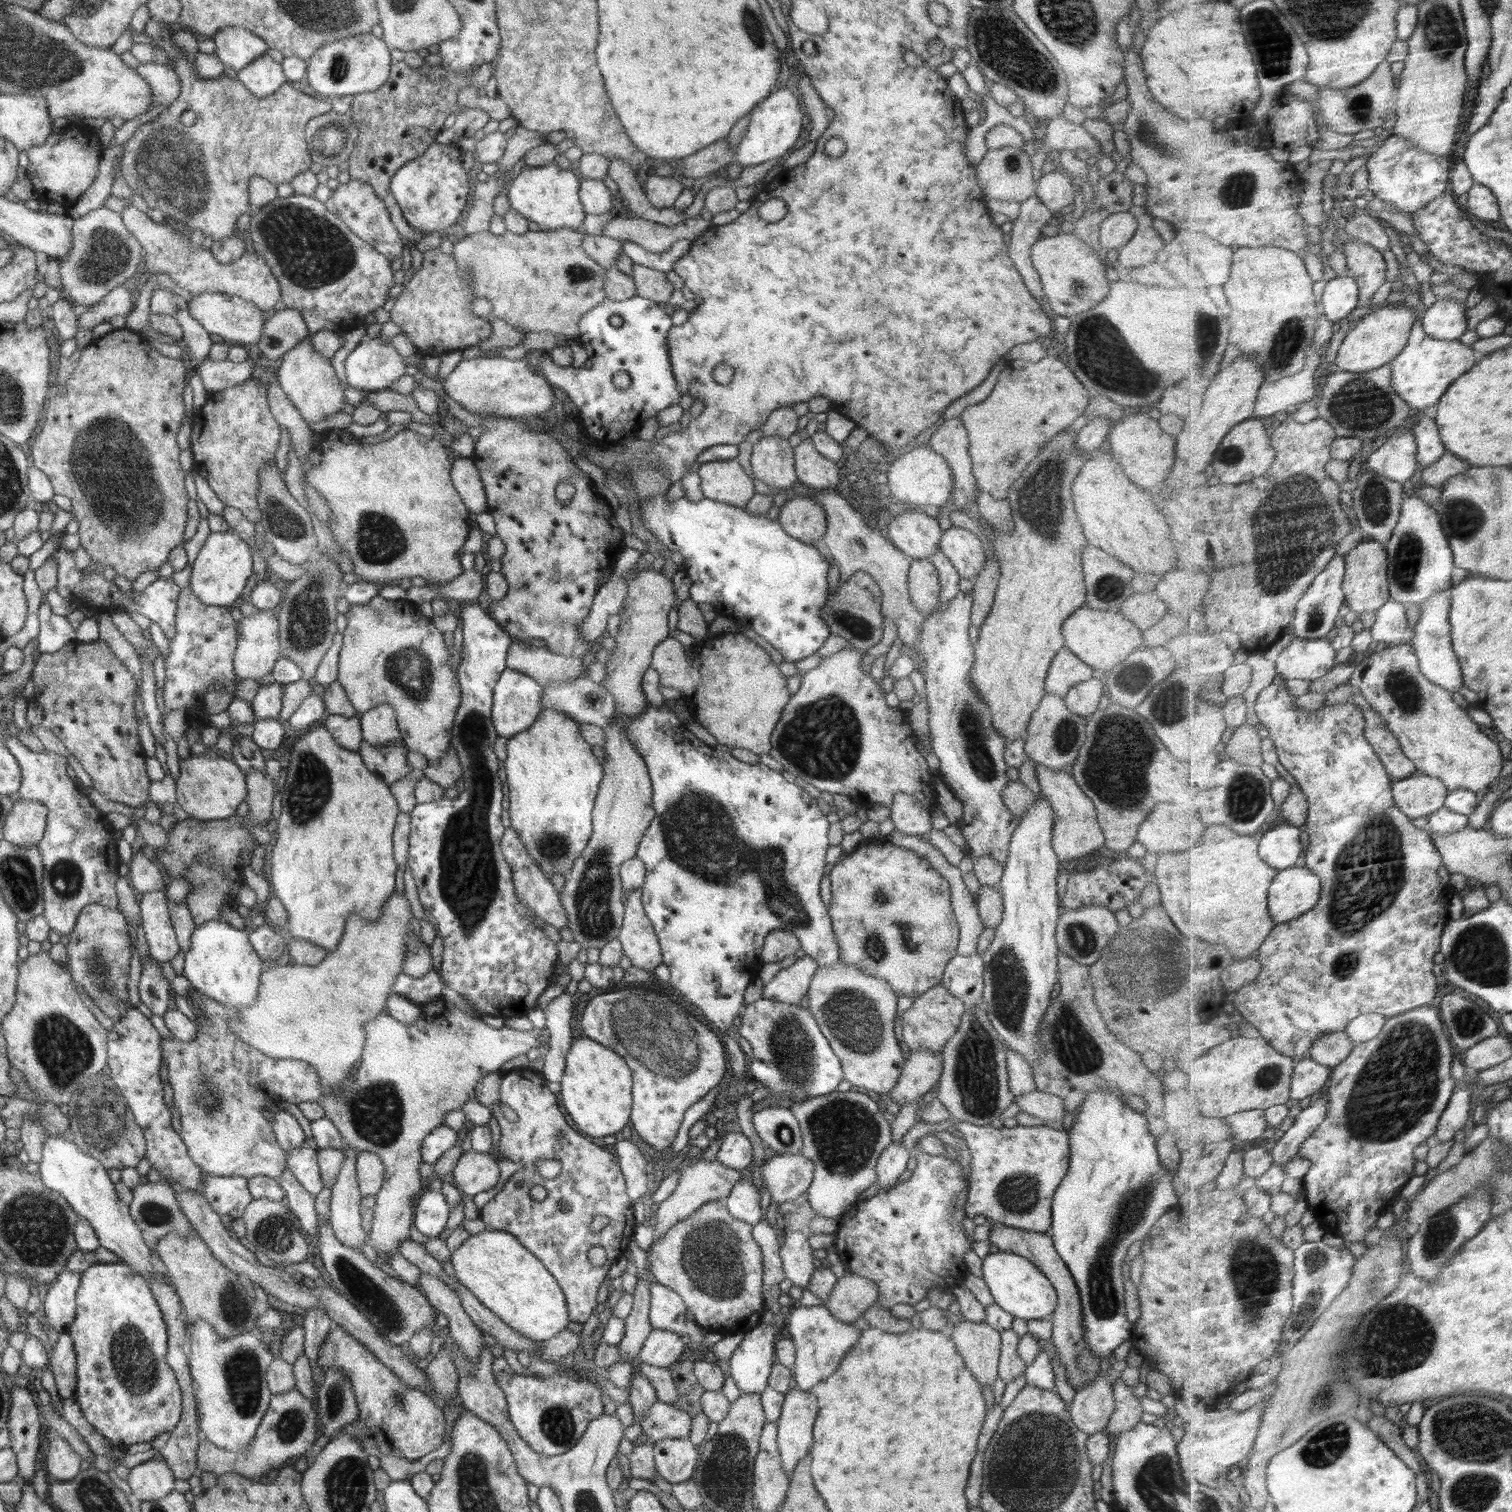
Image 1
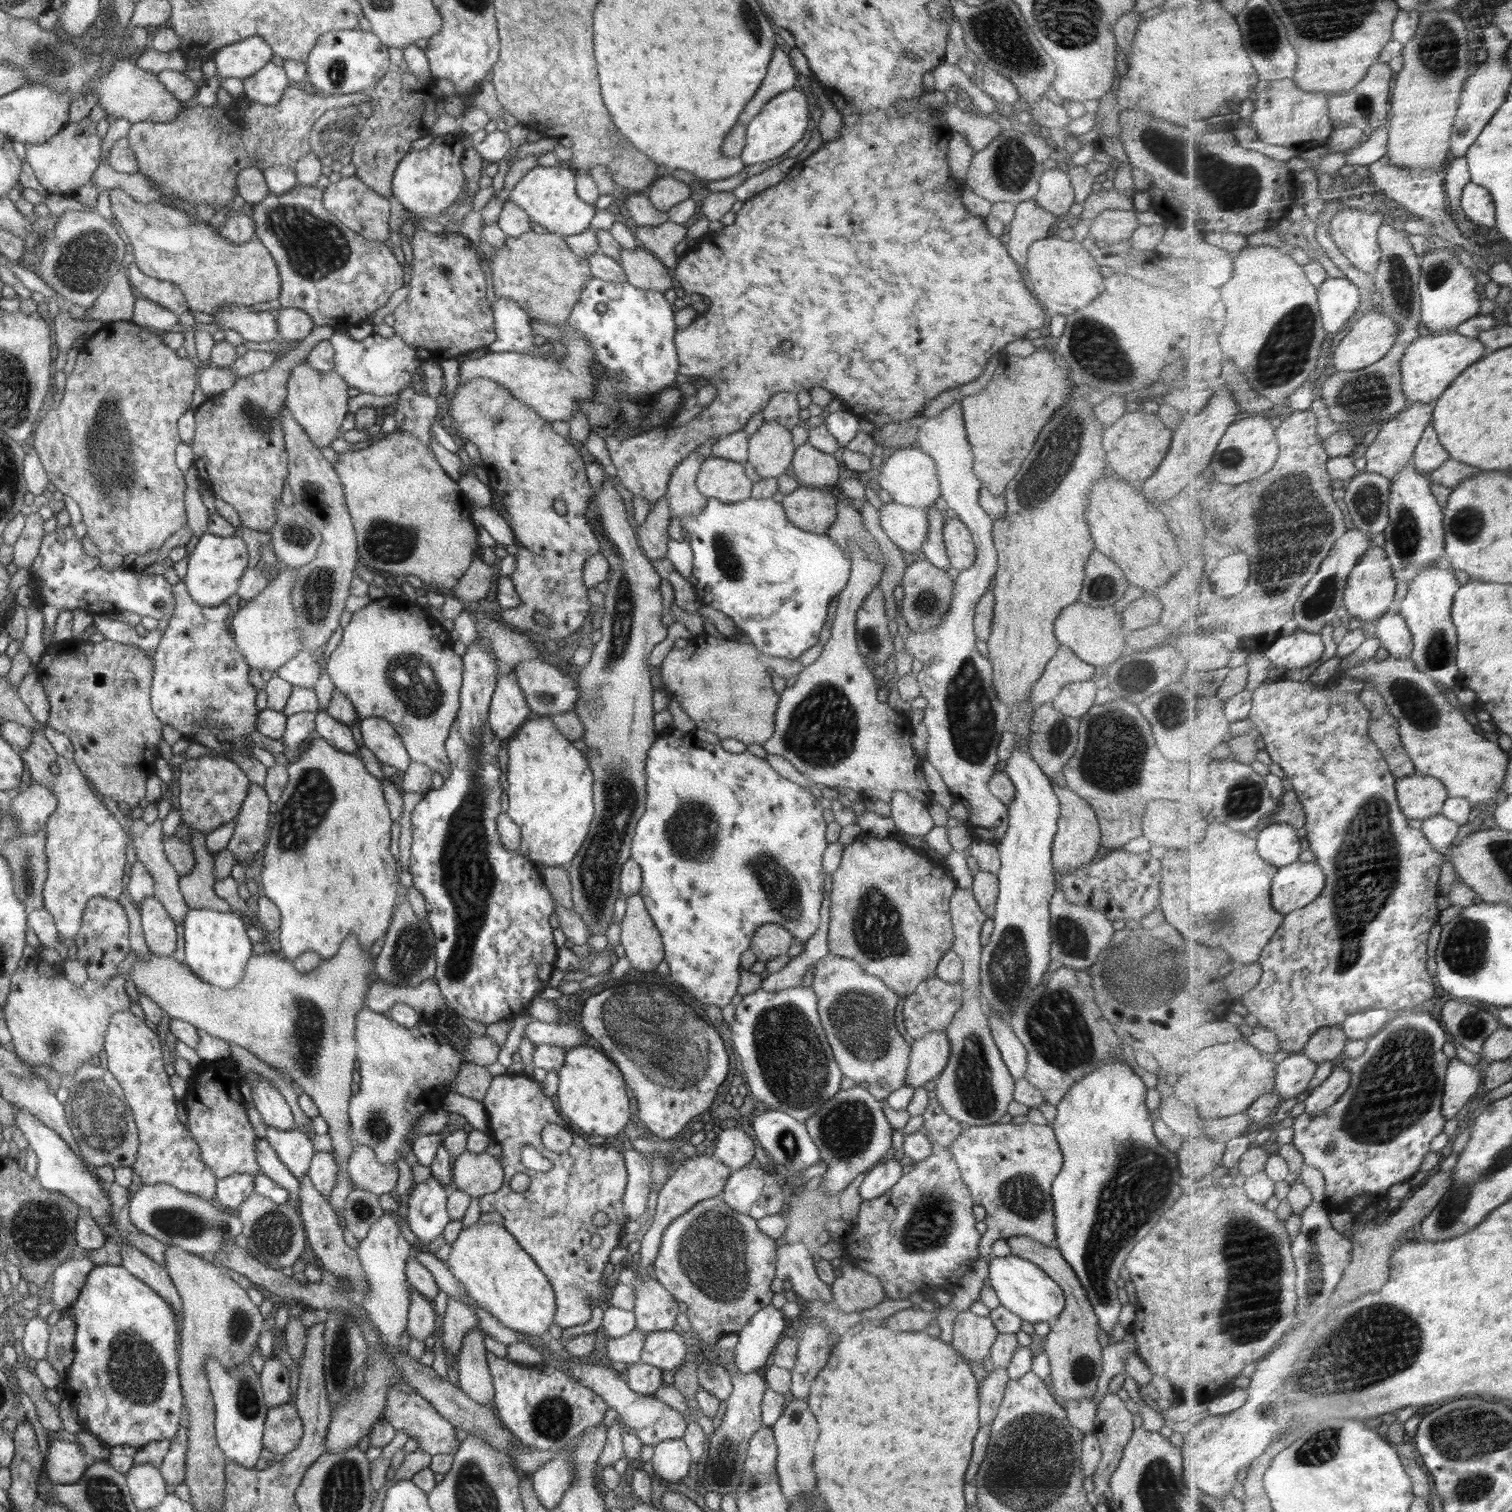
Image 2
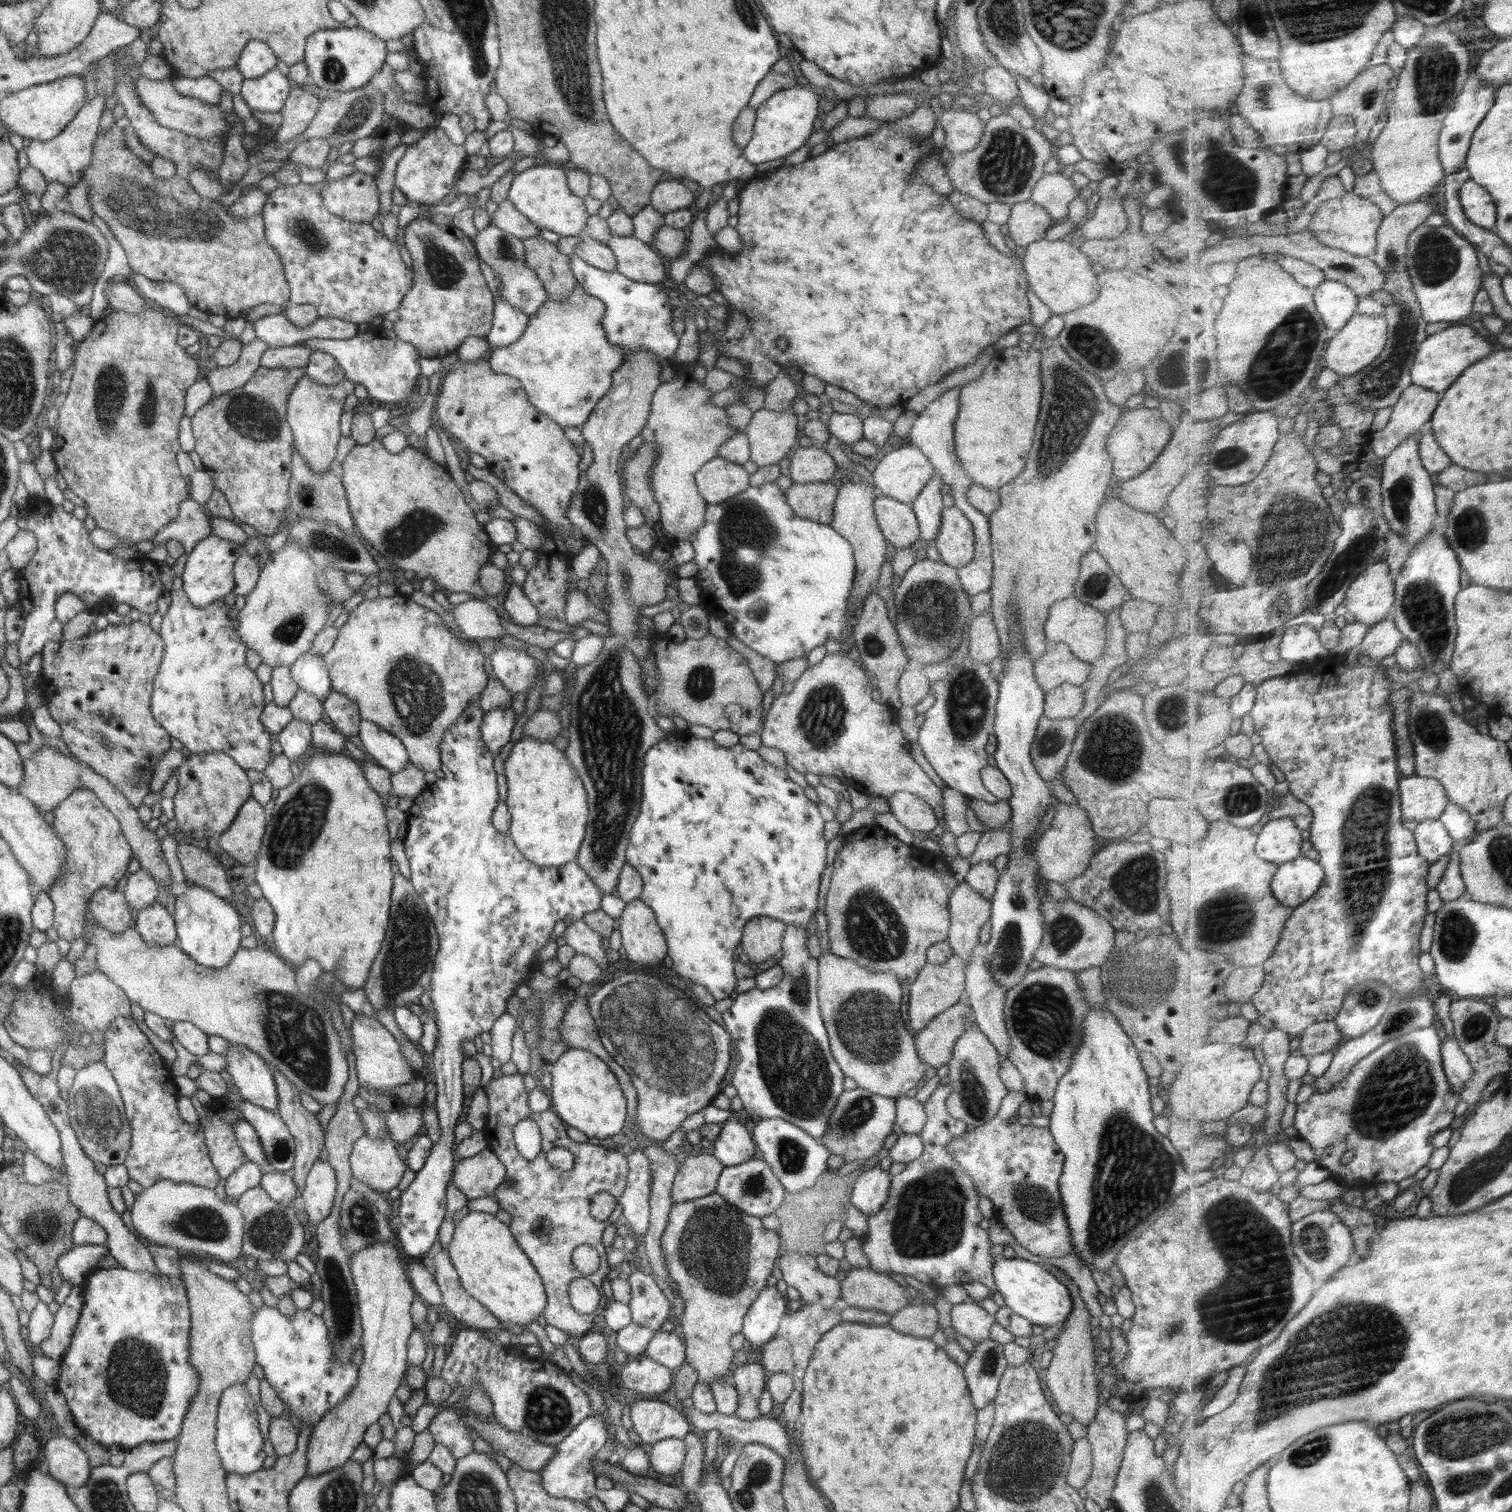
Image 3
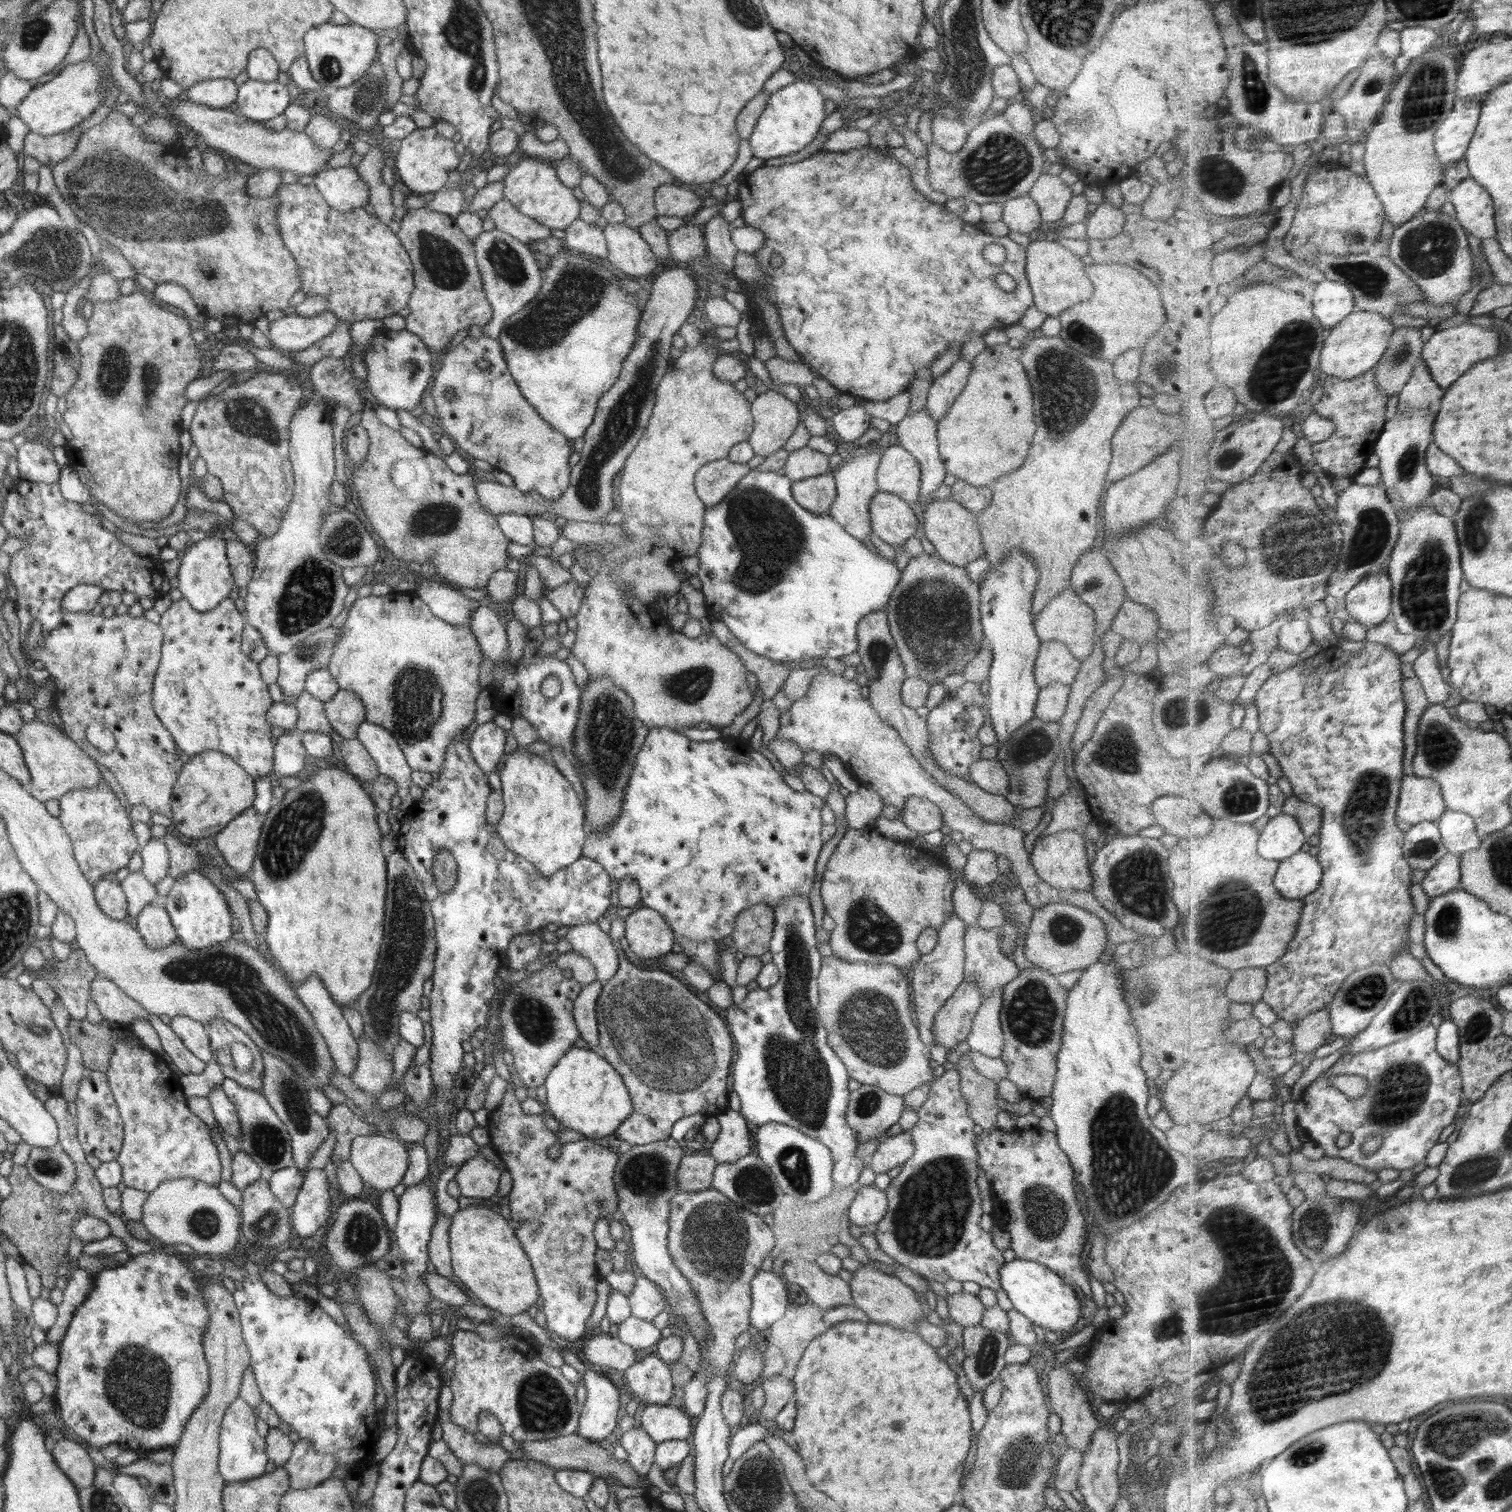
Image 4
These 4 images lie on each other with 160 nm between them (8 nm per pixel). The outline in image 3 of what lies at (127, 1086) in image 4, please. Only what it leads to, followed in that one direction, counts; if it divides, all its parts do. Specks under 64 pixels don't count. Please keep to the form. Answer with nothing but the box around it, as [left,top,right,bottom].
[103,1017,220,1190]

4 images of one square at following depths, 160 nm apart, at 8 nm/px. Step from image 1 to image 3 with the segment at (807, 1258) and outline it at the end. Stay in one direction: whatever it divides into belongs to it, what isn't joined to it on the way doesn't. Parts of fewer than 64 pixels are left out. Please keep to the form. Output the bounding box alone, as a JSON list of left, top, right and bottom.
[778,1253,841,1309]

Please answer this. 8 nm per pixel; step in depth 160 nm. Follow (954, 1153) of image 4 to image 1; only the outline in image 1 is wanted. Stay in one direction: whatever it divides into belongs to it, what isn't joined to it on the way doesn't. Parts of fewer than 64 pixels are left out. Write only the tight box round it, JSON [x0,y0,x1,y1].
[834,1130,972,1309]

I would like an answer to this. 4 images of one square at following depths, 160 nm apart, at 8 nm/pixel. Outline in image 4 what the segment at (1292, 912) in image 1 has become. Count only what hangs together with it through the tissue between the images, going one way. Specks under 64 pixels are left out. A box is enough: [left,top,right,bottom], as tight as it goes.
[1276,852,1325,899]

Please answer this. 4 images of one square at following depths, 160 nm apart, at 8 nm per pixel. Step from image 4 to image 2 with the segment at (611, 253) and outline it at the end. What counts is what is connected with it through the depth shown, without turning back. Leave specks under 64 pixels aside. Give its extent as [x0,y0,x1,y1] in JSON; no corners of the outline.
[619,246,673,293]

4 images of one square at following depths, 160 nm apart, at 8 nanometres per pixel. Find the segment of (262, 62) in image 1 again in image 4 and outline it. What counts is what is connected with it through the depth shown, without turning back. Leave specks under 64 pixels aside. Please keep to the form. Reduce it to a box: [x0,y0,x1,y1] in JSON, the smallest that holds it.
[235,78,291,122]

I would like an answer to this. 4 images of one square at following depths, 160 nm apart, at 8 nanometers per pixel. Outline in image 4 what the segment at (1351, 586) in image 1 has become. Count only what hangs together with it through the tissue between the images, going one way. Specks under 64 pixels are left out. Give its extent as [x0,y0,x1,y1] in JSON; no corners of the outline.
[1344,571,1394,628]

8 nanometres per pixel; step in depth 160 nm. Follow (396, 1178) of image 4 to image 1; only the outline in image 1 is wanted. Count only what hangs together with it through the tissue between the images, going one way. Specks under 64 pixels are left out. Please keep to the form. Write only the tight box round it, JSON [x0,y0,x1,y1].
[356,1151,385,1196]

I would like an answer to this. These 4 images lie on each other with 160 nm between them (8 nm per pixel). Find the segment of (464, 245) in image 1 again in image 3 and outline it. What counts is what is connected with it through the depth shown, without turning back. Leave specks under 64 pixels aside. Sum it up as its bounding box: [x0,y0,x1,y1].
[522,235,577,302]

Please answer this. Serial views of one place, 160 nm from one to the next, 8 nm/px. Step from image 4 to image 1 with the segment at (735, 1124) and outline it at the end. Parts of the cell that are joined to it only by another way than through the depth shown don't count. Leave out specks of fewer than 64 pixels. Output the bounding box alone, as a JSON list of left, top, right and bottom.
[716,1131,752,1170]

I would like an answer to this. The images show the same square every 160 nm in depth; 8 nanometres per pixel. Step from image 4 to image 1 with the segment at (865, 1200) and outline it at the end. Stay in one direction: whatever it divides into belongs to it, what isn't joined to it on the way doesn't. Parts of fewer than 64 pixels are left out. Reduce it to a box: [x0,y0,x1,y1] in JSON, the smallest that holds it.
[876,1142,910,1189]

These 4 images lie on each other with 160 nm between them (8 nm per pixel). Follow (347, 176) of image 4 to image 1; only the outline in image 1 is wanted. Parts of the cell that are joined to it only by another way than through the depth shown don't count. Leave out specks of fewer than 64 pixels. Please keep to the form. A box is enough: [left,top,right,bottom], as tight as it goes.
[325,179,403,262]

